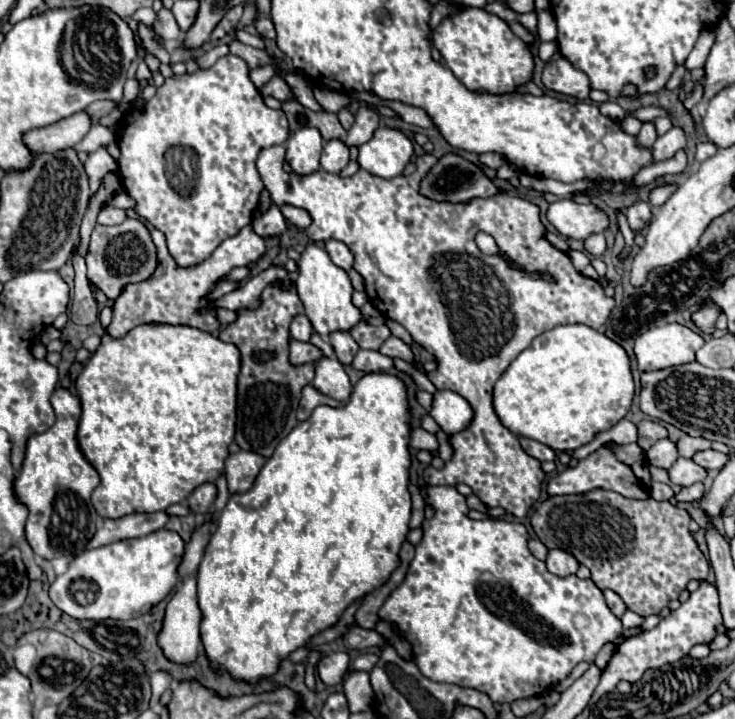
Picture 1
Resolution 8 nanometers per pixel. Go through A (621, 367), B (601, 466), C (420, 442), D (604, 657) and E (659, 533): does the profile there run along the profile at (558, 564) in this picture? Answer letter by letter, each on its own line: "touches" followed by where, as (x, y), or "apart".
A: apart
B: apart
C: apart
D: apart
E: touches (567, 552)

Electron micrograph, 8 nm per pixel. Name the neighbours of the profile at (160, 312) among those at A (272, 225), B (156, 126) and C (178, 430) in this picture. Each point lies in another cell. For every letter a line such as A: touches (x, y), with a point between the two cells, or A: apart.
A: touches (256, 233)
B: touches (201, 262)
C: touches (158, 322)

